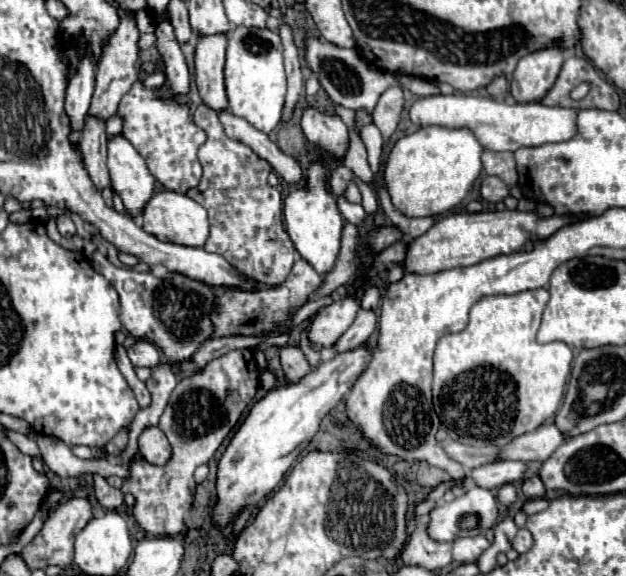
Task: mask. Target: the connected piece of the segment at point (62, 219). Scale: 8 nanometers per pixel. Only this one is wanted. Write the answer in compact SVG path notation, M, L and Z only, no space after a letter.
M61 213L61 215L57 215L55 221L57 221L57 229L59 229L59 233L61 233L63 237L73 237L73 235L75 235L75 223L71 221L69 215Z

